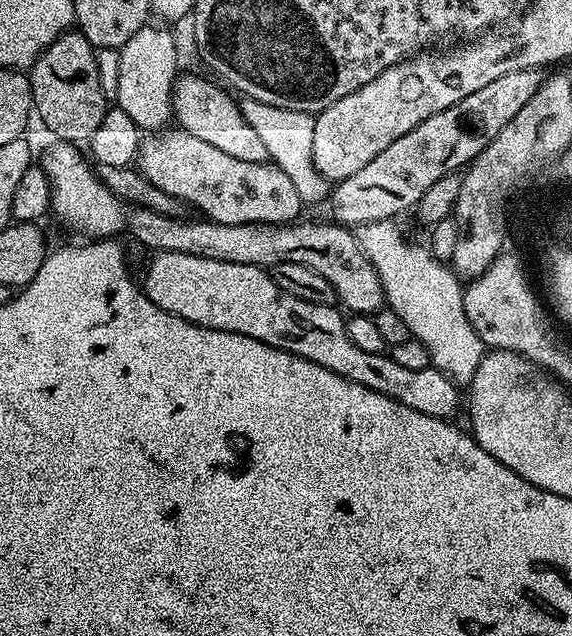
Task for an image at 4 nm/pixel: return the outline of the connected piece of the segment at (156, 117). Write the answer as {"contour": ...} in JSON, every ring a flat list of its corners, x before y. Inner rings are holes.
{"contour":[[145,25,126,41,124,47,119,48,118,61,118,89,114,96,115,106,121,107,145,132,156,133,167,128,173,122,172,86,176,83,178,68,176,68,176,39,164,27]]}

